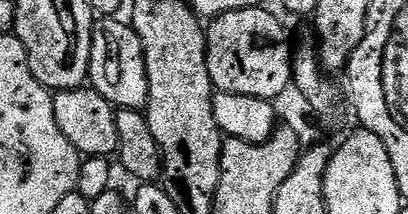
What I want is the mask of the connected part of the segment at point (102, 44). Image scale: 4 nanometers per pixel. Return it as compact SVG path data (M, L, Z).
M100 19L93 24L88 68L90 85L116 109L140 111L148 103L144 48L131 24L127 20L116 20L120 19Z

